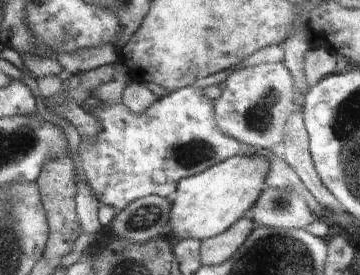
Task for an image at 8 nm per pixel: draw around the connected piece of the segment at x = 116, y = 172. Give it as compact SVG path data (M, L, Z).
M181 87L158 98L143 114L134 113L123 103L101 104L95 106L89 114L99 120L101 130L97 132L97 140L93 144L81 140L78 159L81 160L83 174L87 176L99 204L107 204L121 211L144 196L157 195L167 199L176 192L182 179L200 174L231 156L251 152L261 156L265 152L263 156L269 156L271 160L267 188L276 189L282 194L301 194L307 200L309 208L313 208L317 214L324 214L323 208L295 170L285 160L279 162L278 150L247 148L243 142L227 136L218 128L214 100L205 95L203 88Z

